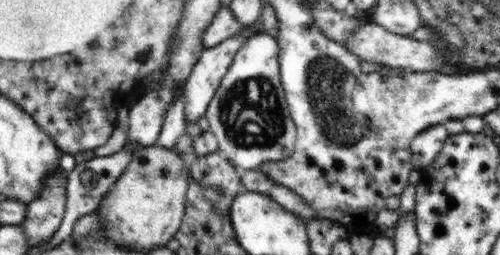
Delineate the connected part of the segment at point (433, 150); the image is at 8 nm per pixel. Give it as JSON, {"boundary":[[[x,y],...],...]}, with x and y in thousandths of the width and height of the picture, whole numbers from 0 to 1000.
{"boundary":[[[884,486],[856,498],[850,514],[838,518],[822,549],[822,639],[828,659],[844,671],[864,647],[880,604],[896,529],[892,498]]]}

